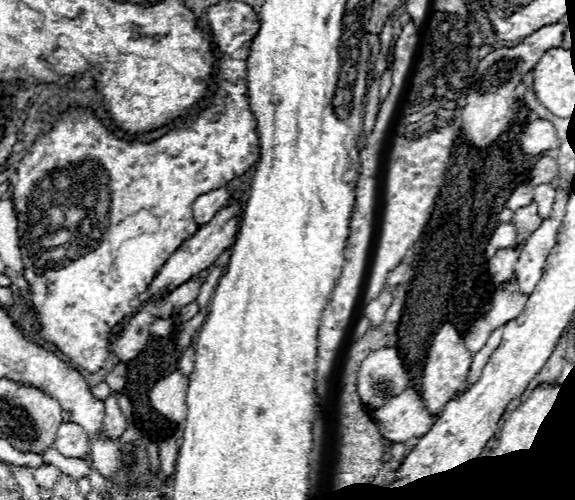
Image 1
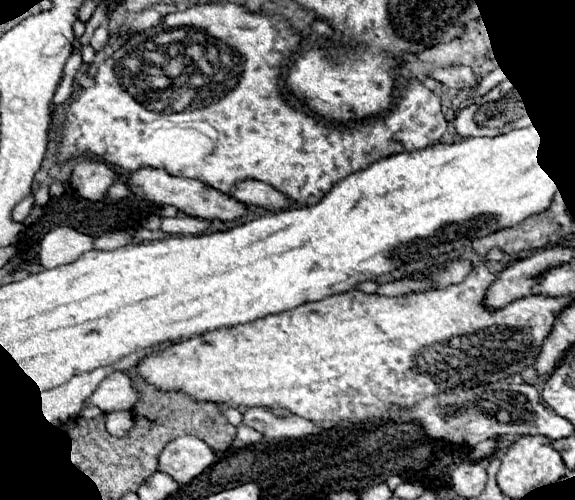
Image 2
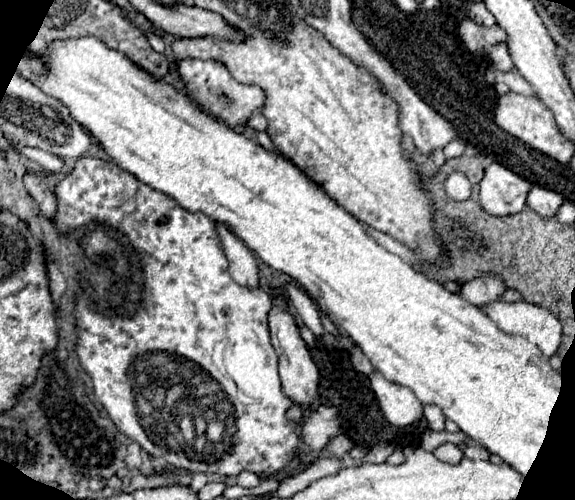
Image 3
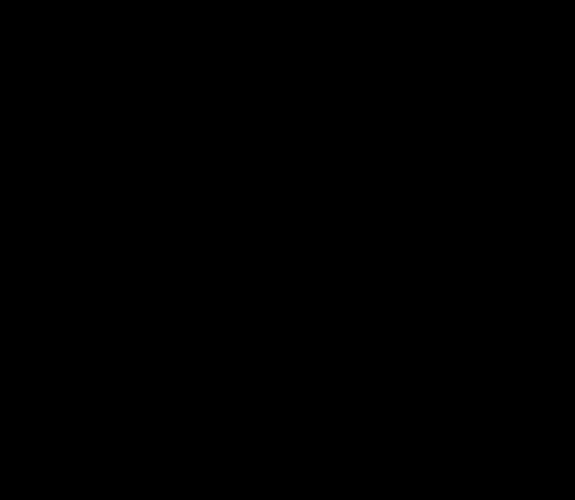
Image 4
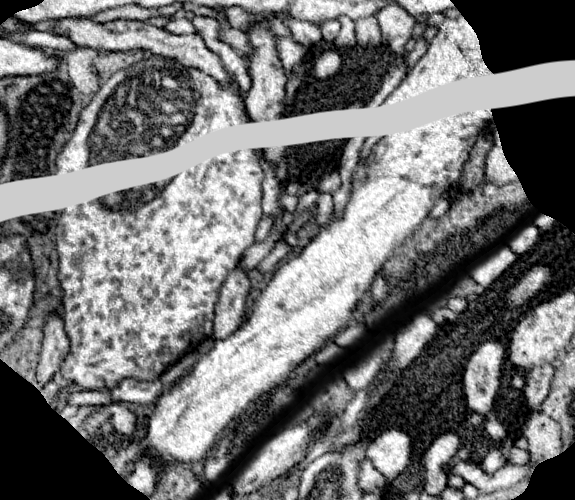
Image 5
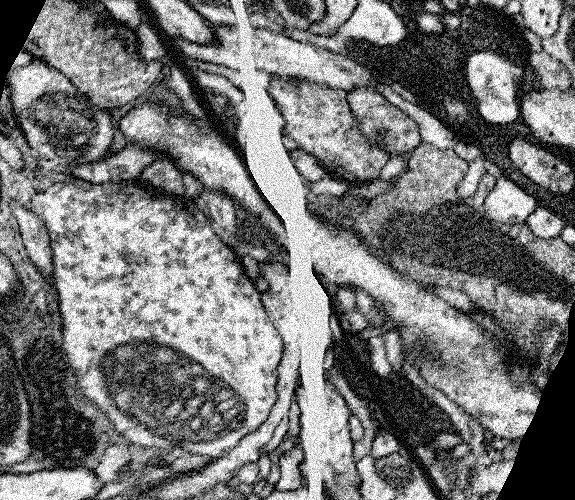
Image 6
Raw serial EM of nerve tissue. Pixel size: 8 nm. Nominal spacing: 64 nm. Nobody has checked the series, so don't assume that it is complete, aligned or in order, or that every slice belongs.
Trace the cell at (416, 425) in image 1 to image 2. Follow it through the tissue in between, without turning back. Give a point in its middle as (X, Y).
(152, 493)

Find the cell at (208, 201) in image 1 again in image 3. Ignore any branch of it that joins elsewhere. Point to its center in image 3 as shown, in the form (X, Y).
(243, 264)

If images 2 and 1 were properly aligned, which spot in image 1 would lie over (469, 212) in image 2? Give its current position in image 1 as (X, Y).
(338, 22)

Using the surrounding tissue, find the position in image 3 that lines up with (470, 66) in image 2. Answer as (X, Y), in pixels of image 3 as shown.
(18, 173)

